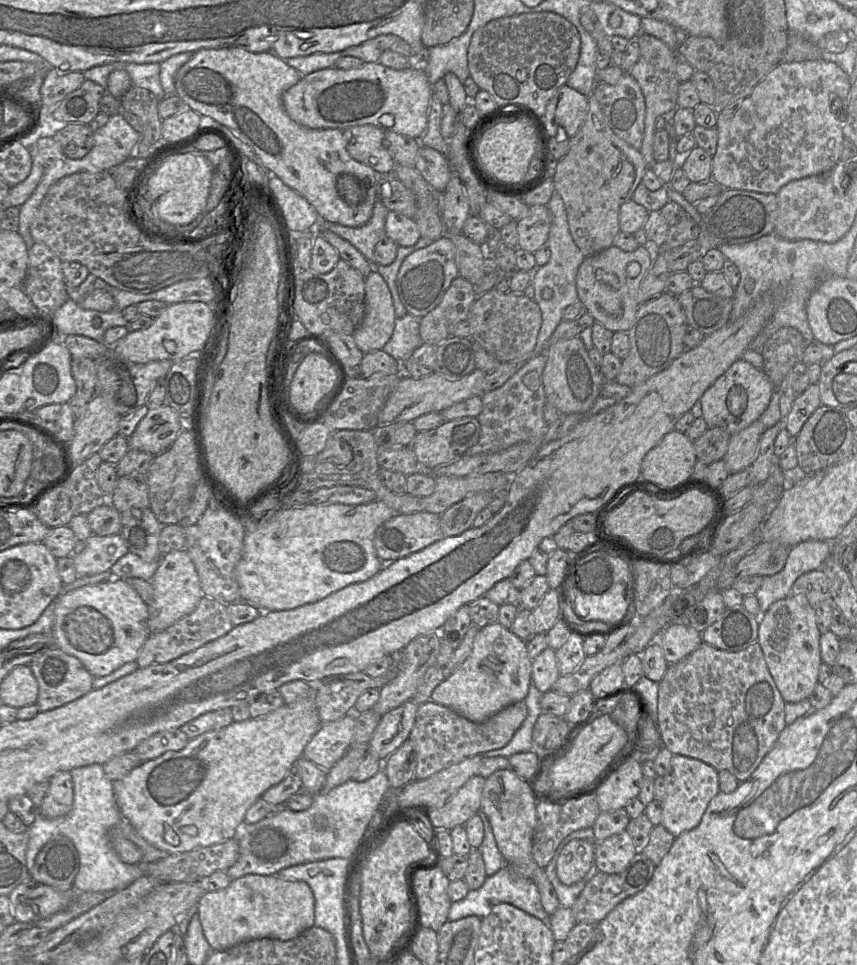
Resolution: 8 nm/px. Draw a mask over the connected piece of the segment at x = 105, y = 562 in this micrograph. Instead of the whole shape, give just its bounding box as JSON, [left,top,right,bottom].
[71,533,128,577]

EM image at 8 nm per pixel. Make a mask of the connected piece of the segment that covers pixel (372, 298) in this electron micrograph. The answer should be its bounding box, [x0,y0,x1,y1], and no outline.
[352,271,396,354]

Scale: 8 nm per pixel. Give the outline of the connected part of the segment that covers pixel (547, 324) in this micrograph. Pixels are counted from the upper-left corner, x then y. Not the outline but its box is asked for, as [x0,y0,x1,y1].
[532,192,586,355]

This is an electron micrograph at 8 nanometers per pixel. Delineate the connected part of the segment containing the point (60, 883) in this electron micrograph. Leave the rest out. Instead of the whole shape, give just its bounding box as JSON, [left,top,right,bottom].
[31,836,79,891]

